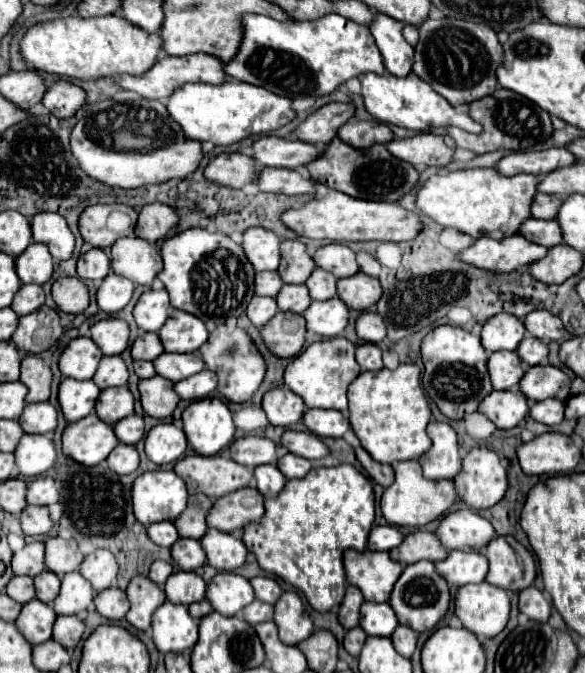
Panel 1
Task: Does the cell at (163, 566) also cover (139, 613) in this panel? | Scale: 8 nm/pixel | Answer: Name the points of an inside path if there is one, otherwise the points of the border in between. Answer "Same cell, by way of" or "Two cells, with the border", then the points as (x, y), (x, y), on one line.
Two cells, with the border (147, 575), (148, 578), (151, 579), (151, 581), (153, 581), (153, 583), (156, 583), (160, 588), (164, 588)

